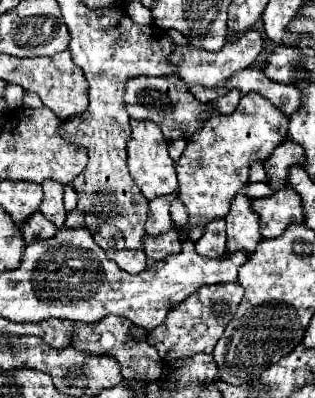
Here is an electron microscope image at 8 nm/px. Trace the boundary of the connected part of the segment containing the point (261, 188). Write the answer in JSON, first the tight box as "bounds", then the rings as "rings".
{"bounds":[246,182,272,200],"rings":[[[256,182],[256,184],[250,184],[248,188],[246,188],[246,194],[254,200],[254,198],[264,198],[264,196],[268,196],[272,190],[270,190],[270,186],[266,184],[266,182]]]}

